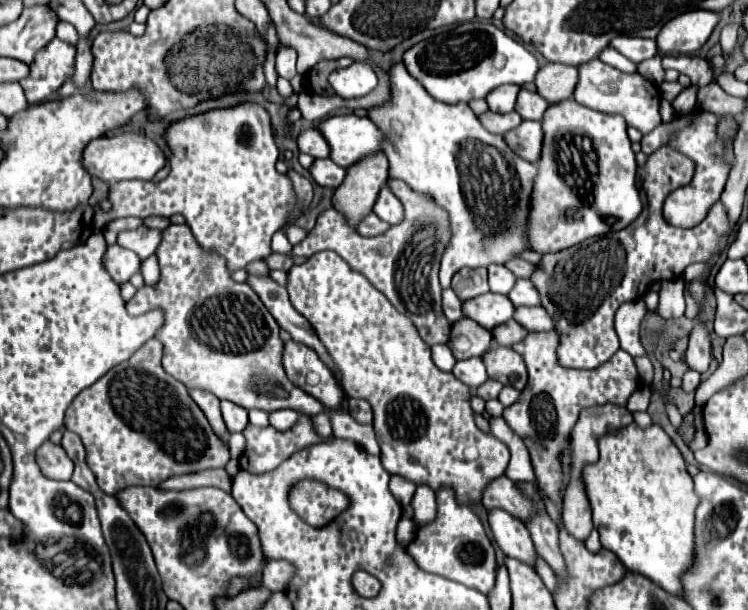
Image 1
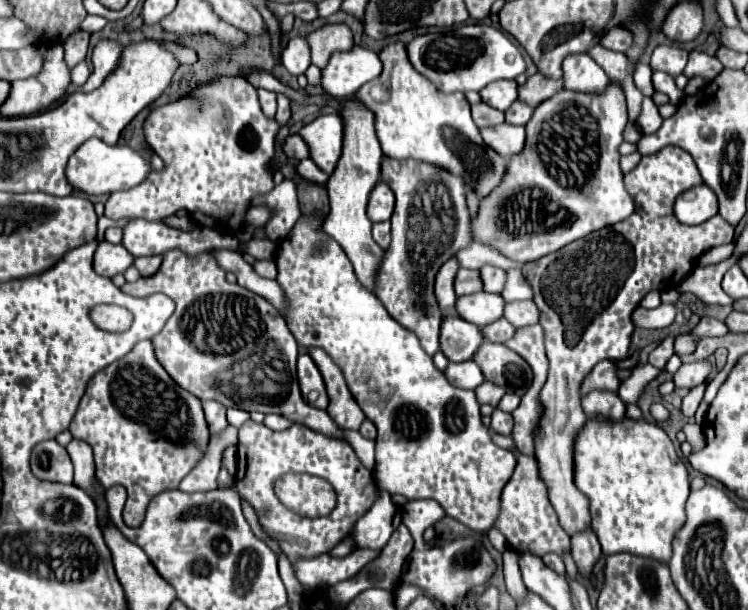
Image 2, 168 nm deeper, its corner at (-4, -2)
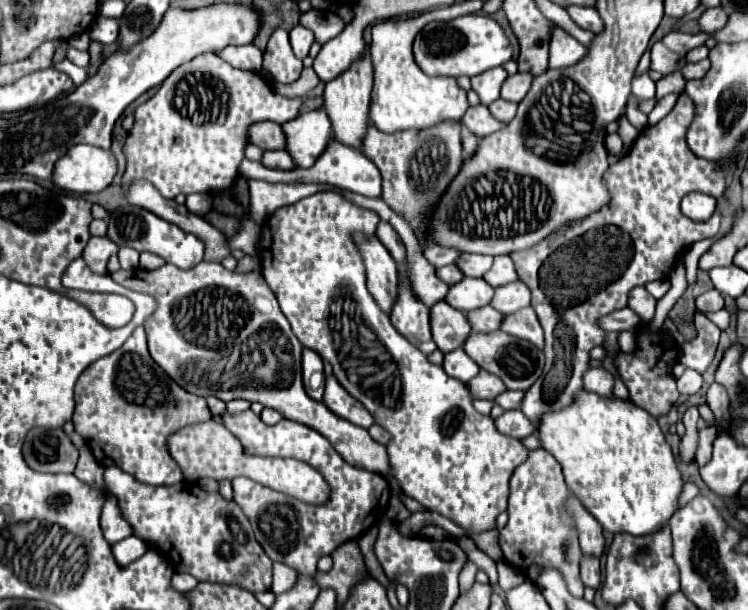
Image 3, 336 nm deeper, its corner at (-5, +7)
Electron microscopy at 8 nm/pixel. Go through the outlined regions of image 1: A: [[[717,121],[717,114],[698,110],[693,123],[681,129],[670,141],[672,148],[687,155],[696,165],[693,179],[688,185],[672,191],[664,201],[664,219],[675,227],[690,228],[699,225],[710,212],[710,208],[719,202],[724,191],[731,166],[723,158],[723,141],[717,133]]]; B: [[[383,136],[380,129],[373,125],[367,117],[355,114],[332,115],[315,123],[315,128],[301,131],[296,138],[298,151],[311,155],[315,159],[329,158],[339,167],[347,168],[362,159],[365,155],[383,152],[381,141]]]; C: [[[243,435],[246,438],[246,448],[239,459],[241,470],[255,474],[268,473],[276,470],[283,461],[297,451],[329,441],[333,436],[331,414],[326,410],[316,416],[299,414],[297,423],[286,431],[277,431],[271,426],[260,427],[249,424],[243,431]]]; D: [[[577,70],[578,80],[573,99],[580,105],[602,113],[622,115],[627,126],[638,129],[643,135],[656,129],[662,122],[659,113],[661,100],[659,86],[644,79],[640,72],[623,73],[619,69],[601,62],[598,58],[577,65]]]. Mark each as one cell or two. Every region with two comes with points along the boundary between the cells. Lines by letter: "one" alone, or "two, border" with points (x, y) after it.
A: one
B: two, border (314, 128), (319, 131), (327, 143), (328, 157)
C: two, border (311, 416), (314, 429), (322, 437), (328, 438)
D: one

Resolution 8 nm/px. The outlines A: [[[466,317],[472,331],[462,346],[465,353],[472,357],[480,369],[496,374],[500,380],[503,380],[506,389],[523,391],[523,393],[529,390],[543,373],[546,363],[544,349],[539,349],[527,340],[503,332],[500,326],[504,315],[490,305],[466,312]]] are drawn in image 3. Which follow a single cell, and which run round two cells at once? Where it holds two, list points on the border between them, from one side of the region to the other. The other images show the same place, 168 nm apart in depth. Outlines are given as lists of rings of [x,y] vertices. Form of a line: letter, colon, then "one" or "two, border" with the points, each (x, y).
A: two, border (499, 329), (488, 332), (472, 331)

